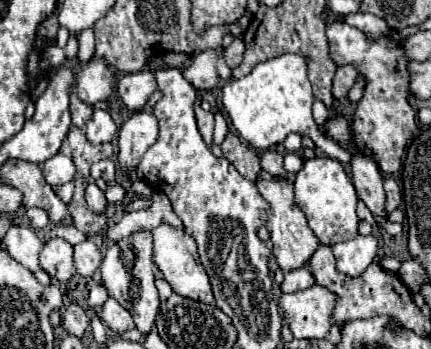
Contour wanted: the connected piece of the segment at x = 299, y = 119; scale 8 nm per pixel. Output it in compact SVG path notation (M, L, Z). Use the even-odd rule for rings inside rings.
M281 55L269 61L263 61L253 67L249 75L243 79L231 79L223 85L221 89L221 103L225 113L231 119L233 129L243 137L249 145L253 145L259 151L267 151L279 143L285 141L289 133L299 133L307 135L315 141L317 149L321 149L327 157L341 161L347 165L351 161L351 151L343 149L339 143L327 139L325 135L319 133L311 107L313 107L313 93L311 93L311 83L307 79L307 63L301 55Z

